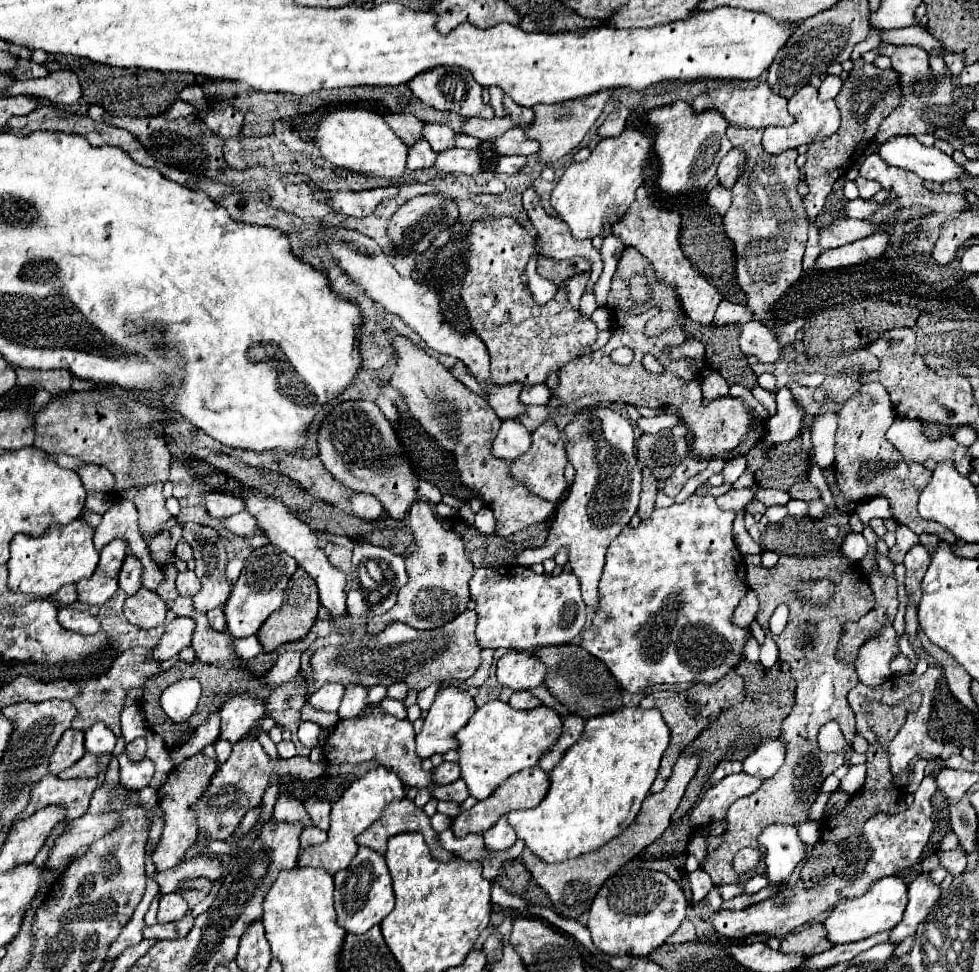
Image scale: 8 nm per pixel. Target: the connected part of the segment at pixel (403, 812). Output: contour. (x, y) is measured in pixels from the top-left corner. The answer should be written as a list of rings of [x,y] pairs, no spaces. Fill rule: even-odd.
[[[410,798],[404,800],[392,800],[386,806],[386,812],[362,834],[358,836],[358,844],[372,848],[374,852],[384,854],[386,852],[386,840],[396,834],[404,832],[420,832],[430,848],[430,854],[434,860],[456,860],[460,856],[446,852],[438,840],[438,834],[430,826],[430,818],[424,814],[422,808],[414,806]]]

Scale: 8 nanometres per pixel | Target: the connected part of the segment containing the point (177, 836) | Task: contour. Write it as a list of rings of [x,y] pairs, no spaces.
[[[198,752],[190,758],[186,758],[182,764],[178,764],[166,778],[166,782],[158,788],[158,806],[162,810],[162,818],[164,818],[164,828],[162,828],[162,836],[154,848],[152,860],[156,864],[156,870],[168,870],[174,868],[176,864],[182,862],[186,850],[196,842],[196,816],[192,812],[192,804],[198,800],[198,796],[202,794],[202,790],[206,788],[210,776],[216,770],[216,760],[208,758],[206,754]]]

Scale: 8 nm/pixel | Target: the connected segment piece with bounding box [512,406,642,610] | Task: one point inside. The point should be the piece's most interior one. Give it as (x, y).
(604, 496)

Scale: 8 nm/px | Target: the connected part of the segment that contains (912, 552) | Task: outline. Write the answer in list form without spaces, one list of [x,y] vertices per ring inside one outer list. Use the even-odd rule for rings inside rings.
[[[922,544],[912,546],[904,558],[904,566],[906,566],[906,582],[904,584],[916,604],[920,600],[920,580],[926,572],[928,564],[930,564],[930,554],[924,550]]]

